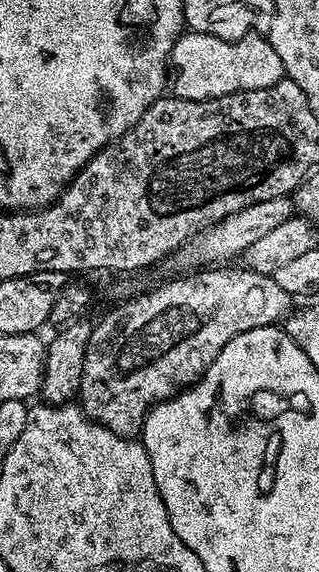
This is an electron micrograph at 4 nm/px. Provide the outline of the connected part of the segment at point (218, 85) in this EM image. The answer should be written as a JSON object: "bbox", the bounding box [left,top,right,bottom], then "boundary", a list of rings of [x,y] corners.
{"bbox":[169,31,285,101],"boundary":[[[184,31],[175,41],[169,65],[173,70],[174,96],[194,101],[273,87],[285,77],[281,58],[277,51],[273,51],[270,40],[255,31],[246,33],[236,41]]]}

